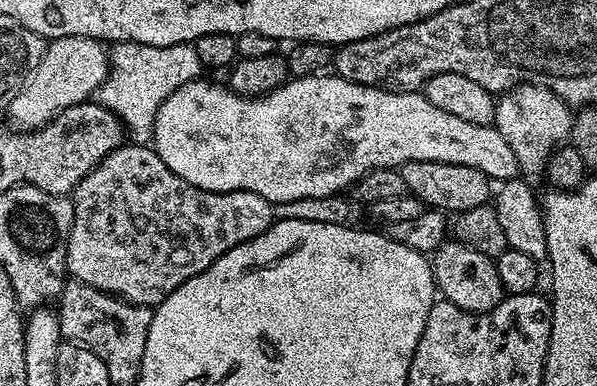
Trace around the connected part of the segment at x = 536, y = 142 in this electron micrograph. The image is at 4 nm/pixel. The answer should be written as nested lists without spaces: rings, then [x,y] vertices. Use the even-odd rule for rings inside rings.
[[[515,85],[513,90],[503,93],[497,99],[494,107],[494,126],[500,136],[508,140],[508,148],[512,148],[514,159],[518,161],[523,175],[543,173],[551,151],[569,139],[573,123],[574,114],[571,107],[547,86]]]

